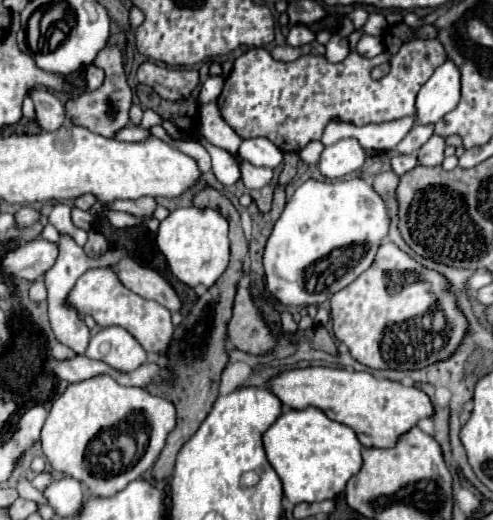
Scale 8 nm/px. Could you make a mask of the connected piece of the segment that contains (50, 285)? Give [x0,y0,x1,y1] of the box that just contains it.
[44,236,126,354]

